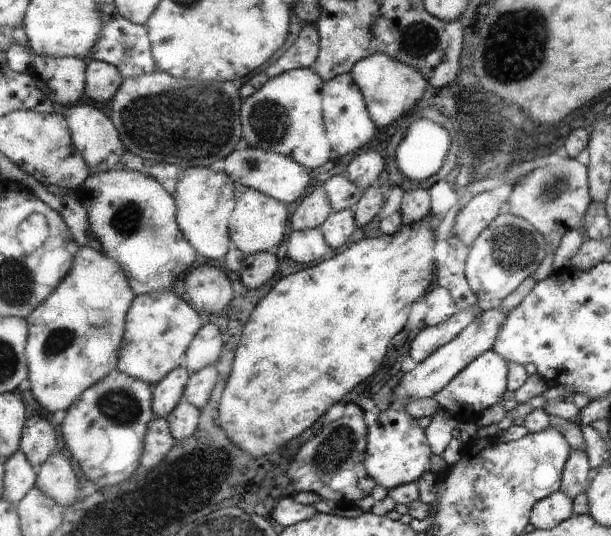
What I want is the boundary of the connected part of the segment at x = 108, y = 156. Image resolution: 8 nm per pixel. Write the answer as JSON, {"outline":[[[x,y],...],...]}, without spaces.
{"outline":[[[75,104],[71,108],[65,108],[63,114],[67,116],[67,122],[69,122],[75,146],[83,154],[83,158],[89,164],[93,174],[111,172],[115,166],[121,164],[121,158],[127,152],[127,146],[121,140],[119,128],[115,126],[115,122],[107,114],[103,114],[99,108],[95,108],[91,104]]]}

